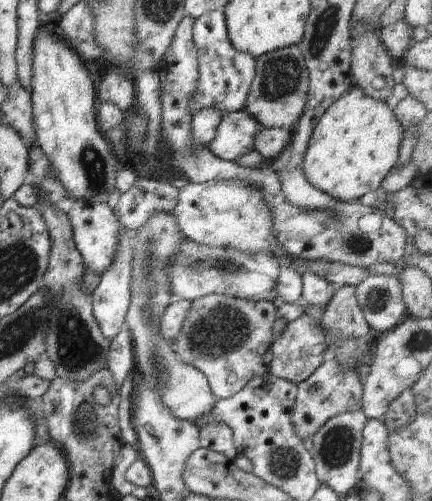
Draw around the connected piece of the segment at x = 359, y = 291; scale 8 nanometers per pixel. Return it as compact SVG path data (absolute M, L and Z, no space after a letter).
M368 275L355 286L355 291L365 321L379 335L408 316L402 285L394 275Z

